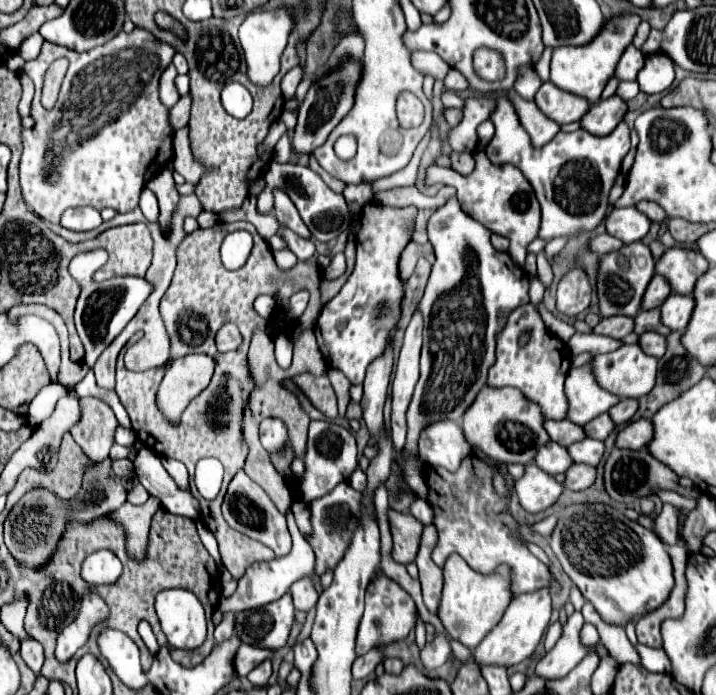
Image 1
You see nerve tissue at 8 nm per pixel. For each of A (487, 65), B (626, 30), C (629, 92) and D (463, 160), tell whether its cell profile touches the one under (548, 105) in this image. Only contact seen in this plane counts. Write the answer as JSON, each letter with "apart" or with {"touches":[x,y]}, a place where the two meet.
{"A":"apart","B":{"touches":[570,92]},"C":"apart","D":"apart"}

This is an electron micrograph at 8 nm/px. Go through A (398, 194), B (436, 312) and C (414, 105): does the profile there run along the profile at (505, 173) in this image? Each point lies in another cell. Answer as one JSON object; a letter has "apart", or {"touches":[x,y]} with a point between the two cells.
{"A":{"touches":[452,186]},"B":{"touches":[471,216]},"C":"apart"}

